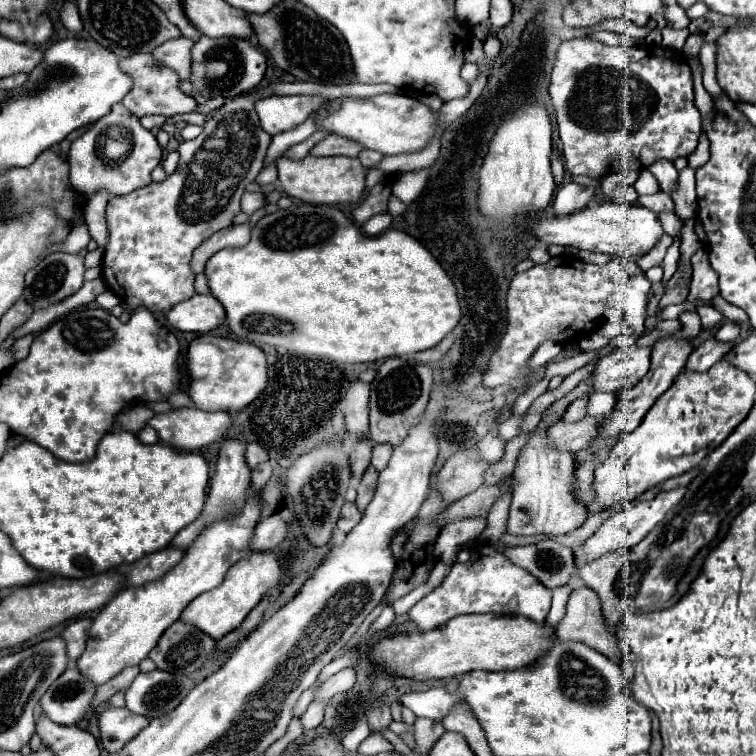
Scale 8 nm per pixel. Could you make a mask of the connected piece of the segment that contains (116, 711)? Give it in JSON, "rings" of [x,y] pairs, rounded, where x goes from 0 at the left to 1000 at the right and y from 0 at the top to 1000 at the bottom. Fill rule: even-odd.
{"rings":[[[140,937],[130,947],[132,984],[140,995],[153,997],[175,974],[196,960],[196,950],[169,942],[169,937]]]}

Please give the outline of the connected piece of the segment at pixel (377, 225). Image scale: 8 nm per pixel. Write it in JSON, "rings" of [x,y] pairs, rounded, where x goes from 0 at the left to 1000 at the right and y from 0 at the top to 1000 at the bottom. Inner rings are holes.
{"rings":[[[497,283],[492,286],[487,294],[479,296],[479,304],[487,310],[487,312],[500,312],[505,310],[508,304],[513,304],[519,296],[519,286],[516,283]]]}

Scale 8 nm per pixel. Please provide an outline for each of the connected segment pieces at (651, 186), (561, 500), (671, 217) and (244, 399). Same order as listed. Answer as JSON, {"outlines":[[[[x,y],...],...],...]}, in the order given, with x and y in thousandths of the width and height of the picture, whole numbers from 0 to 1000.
{"outlines":[[[[849,225],[843,239],[839,242],[839,249],[845,258],[862,258],[872,251],[872,242],[858,225]]],[[[709,571],[696,593],[690,593],[683,622],[677,632],[683,635],[675,667],[675,685],[672,685],[672,704],[685,709],[704,709],[704,706],[728,706],[741,709],[749,704],[762,701],[778,685],[775,669],[765,661],[759,648],[759,603],[754,598],[738,598],[725,593],[722,571]]],[[[873,280],[870,288],[876,288],[878,304],[884,304],[886,312],[899,312],[899,291],[892,280]]],[[[265,444],[251,452],[249,463],[251,511],[249,521],[259,540],[272,545],[317,545],[333,534],[354,511],[352,468],[331,455],[288,444]]]]}

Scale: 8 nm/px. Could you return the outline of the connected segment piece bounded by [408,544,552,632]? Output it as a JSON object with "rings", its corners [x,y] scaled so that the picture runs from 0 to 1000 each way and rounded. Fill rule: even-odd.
{"rings":[[[638,720],[624,725],[624,738],[614,746],[601,746],[595,759],[577,775],[569,786],[553,794],[542,810],[540,820],[556,833],[574,833],[587,828],[595,817],[608,812],[690,812],[701,820],[720,823],[728,807],[730,780],[720,778],[701,757],[677,746],[664,730],[651,720]]]}

